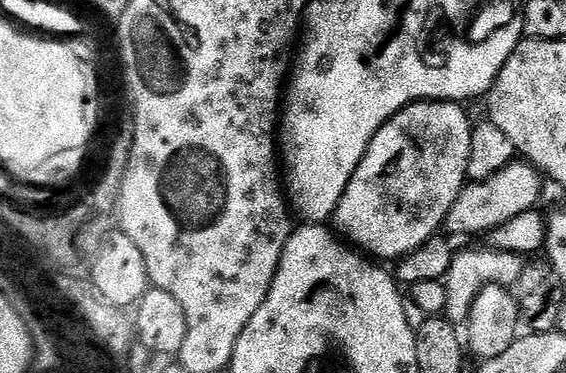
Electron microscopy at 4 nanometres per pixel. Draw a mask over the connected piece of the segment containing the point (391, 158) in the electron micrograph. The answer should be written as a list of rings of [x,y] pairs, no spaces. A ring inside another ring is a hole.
[[[414,101],[389,118],[377,135],[373,135],[357,171],[353,171],[353,179],[349,179],[345,187],[345,195],[335,208],[333,218],[334,228],[352,246],[375,259],[402,259],[444,228],[453,203],[457,203],[463,186],[469,181],[467,168],[473,121],[467,118],[463,109],[466,108],[454,101]]]

